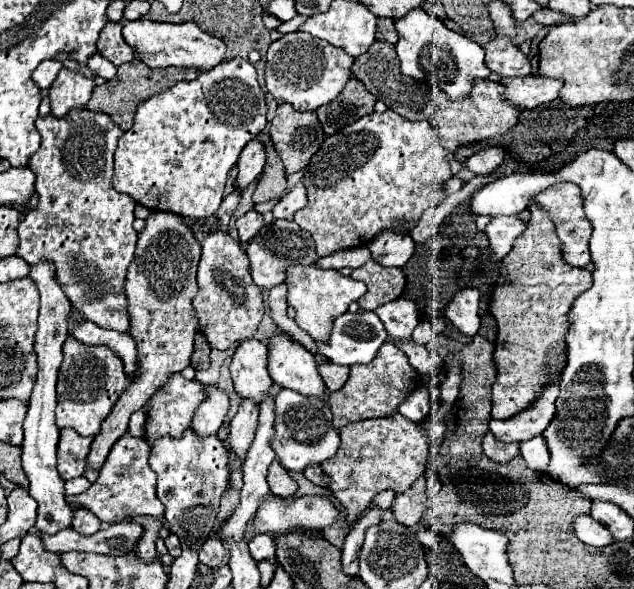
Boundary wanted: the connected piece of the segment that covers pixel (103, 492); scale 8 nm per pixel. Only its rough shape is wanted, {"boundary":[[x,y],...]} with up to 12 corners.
{"boundary":[[146,440],[114,442],[98,480],[66,496],[100,522],[162,516]]}

